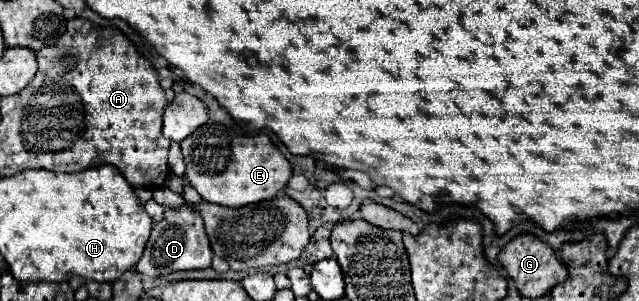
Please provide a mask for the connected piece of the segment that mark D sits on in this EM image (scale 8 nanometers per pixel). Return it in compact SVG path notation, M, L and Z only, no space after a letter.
M184 204L180 210L168 210L168 208L164 210L164 220L154 224L146 250L138 260L138 264L134 266L134 270L148 278L158 278L170 272L208 268L210 260L212 252L206 240L206 230L202 228L202 218L198 218L198 212L194 212L190 204Z

